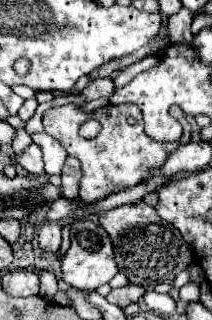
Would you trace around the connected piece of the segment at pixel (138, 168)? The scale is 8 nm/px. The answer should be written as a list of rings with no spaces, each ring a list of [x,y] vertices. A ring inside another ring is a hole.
[[[69,104],[69,106],[61,106],[61,108],[49,108],[43,116],[43,126],[45,126],[45,134],[49,134],[51,138],[55,138],[69,156],[79,158],[81,162],[81,170],[83,170],[83,178],[81,178],[81,192],[79,198],[85,202],[97,202],[107,198],[113,192],[131,188],[135,184],[139,184],[141,180],[145,180],[149,176],[149,170],[159,168],[165,162],[165,156],[169,156],[169,152],[173,152],[179,144],[189,142],[189,122],[185,118],[185,114],[181,112],[181,108],[171,106],[169,114],[183,126],[183,134],[179,138],[179,142],[153,142],[151,138],[145,136],[143,130],[143,118],[141,118],[141,110],[135,104],[121,104],[121,106],[105,106],[93,114],[83,114],[77,106]],[[95,118],[101,124],[101,132],[87,140],[79,136],[79,126],[89,120]],[[135,118],[137,124],[129,124],[127,120]]]

